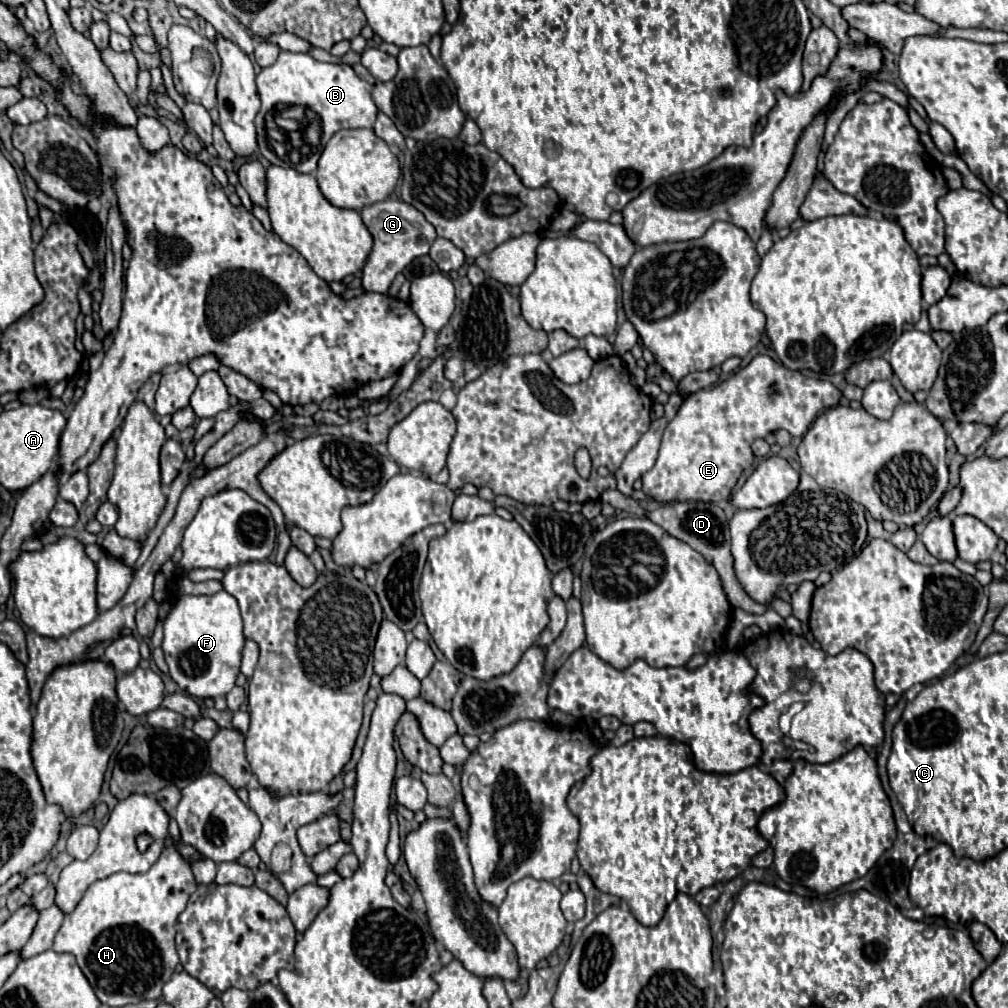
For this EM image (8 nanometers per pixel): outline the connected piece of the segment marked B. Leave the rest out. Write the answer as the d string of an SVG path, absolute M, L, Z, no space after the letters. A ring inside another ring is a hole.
M281 51L275 65L261 69L257 75L257 93L261 99L261 111L255 119L257 127L257 139L259 139L259 153L271 163L279 167L291 167L299 173L313 173L317 169L317 161L321 157L321 151L325 143L339 131L339 129L359 129L359 127L373 127L377 117L377 105L371 95L373 87L363 81L351 65L339 65L339 63L321 63L307 53L291 53ZM277 105L301 105L309 111L313 111L321 121L321 139L317 139L313 145L301 145L297 149L289 149L289 157L281 159L277 157L269 145L267 145L267 133L265 133L265 115L277 107Z

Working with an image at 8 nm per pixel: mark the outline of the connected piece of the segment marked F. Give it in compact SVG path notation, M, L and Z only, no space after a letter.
M227 591L215 595L181 595L165 619L163 653L173 681L191 697L223 697L235 687L243 649L243 621L235 597Z

